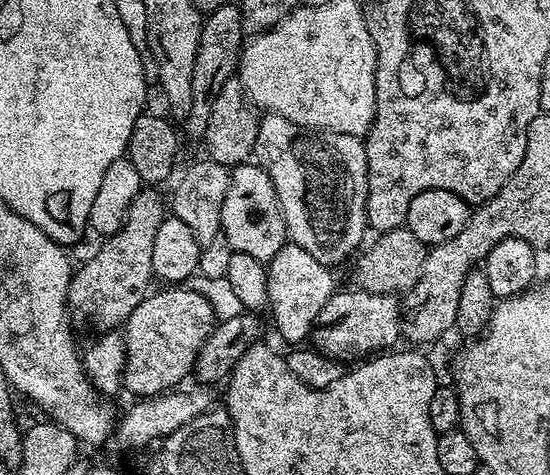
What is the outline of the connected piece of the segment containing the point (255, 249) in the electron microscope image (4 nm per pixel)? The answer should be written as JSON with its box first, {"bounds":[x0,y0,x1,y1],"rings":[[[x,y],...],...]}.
{"bounds":[221,162,287,262],"rings":[[[255,162],[236,165],[229,177],[227,198],[223,198],[223,218],[221,219],[223,240],[239,254],[251,254],[251,258],[268,262],[279,254],[287,242],[285,219],[267,173]]]}

